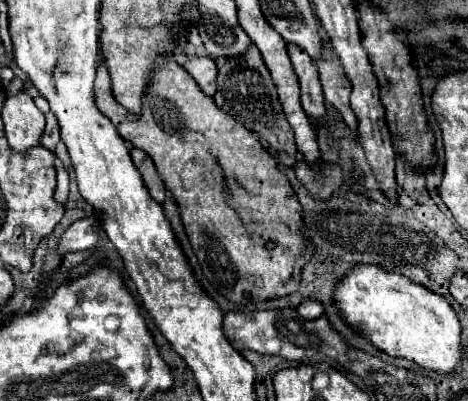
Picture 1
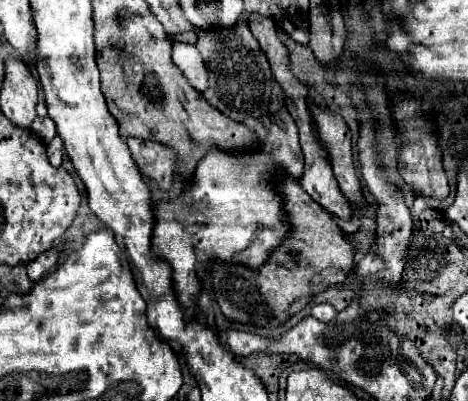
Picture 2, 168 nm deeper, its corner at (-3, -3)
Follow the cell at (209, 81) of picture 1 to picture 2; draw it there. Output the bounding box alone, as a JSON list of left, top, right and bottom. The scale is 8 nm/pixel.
[172,43,208,93]

